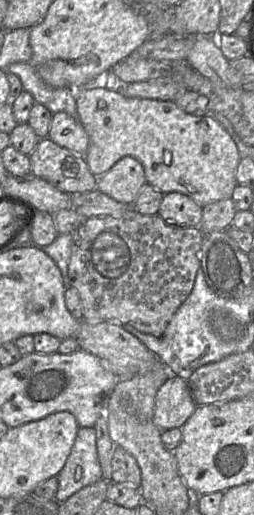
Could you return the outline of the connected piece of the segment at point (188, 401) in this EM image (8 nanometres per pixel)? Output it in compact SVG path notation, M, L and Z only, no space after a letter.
M171 376L156 394L153 422L162 431L181 429L196 407L187 380Z

